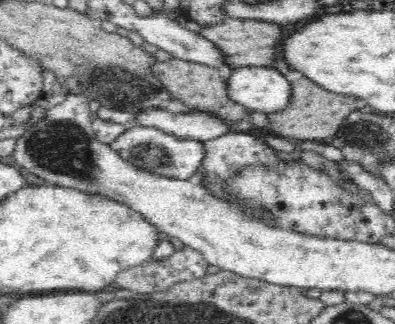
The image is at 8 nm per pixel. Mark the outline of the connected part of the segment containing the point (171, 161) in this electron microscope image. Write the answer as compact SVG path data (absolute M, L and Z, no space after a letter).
M128 125L127 131L120 135L109 147L126 162L132 162L138 169L157 174L162 178L194 180L197 169L205 156L203 143L186 141L154 127Z

